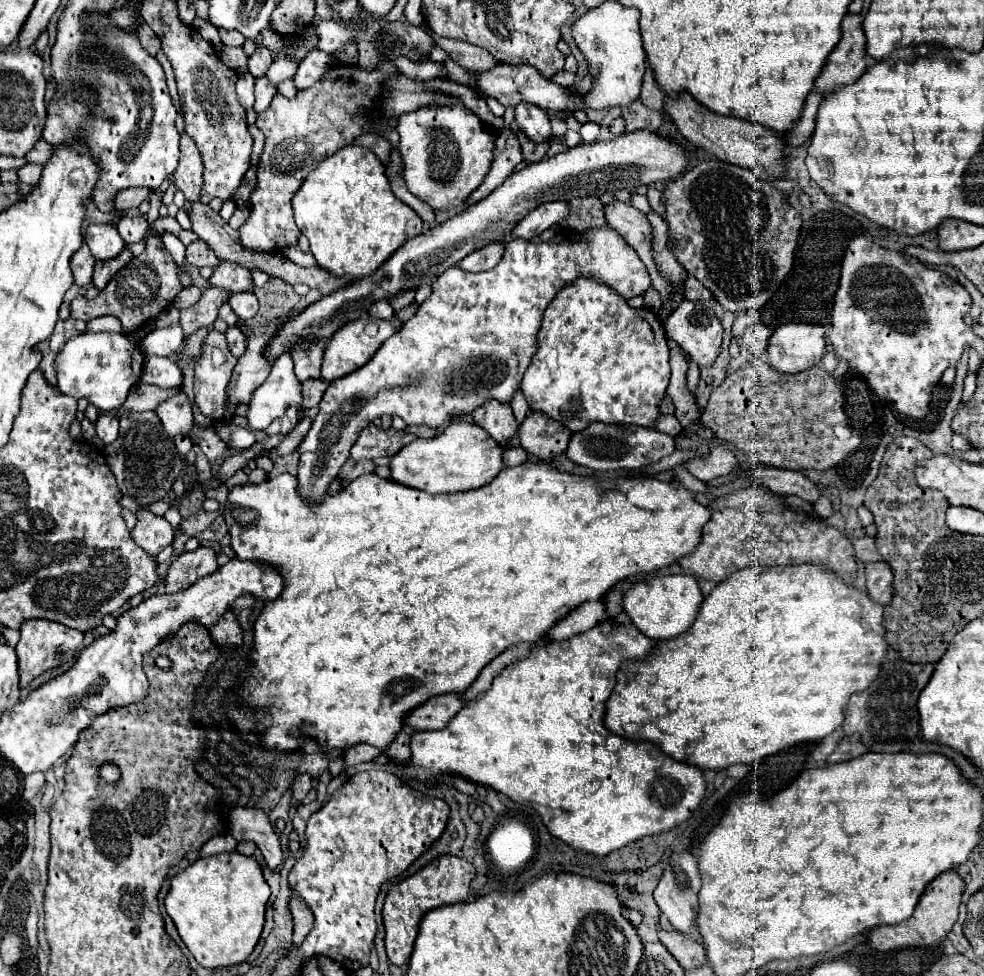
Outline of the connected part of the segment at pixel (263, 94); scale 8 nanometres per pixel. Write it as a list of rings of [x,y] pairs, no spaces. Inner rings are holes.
[[[265,76],[263,78],[257,78],[255,80],[255,112],[263,112],[267,106],[269,106],[269,102],[271,102],[271,98],[277,94],[277,86],[273,84],[273,82],[269,82]]]

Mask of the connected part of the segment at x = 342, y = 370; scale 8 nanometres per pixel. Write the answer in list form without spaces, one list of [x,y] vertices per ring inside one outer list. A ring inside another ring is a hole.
[[[369,316],[366,317],[365,320],[349,322],[349,324],[343,326],[341,330],[337,330],[337,332],[333,334],[333,338],[329,340],[327,348],[325,348],[325,358],[323,358],[323,368],[321,368],[321,380],[333,382],[333,380],[337,380],[337,378],[343,378],[343,376],[347,376],[347,374],[355,372],[357,368],[365,366],[365,364],[373,358],[373,354],[379,350],[379,346],[381,346],[387,338],[391,338],[391,336],[397,332],[397,328],[401,328],[401,324],[403,324],[401,320],[391,318],[391,320],[379,320],[378,327],[377,320]]]

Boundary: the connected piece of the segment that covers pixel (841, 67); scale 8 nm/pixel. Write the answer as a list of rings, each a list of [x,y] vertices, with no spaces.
[[[847,14],[841,26],[843,36],[827,56],[827,64],[815,80],[815,88],[819,88],[823,96],[831,94],[833,88],[853,84],[865,72],[865,34],[861,16]]]

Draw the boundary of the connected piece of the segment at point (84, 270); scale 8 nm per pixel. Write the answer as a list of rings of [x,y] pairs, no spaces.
[[[83,244],[83,246],[71,256],[71,270],[73,270],[73,276],[75,276],[75,284],[79,284],[79,286],[91,284],[93,266],[95,266],[95,258],[93,258],[93,254],[89,252],[89,246]]]

